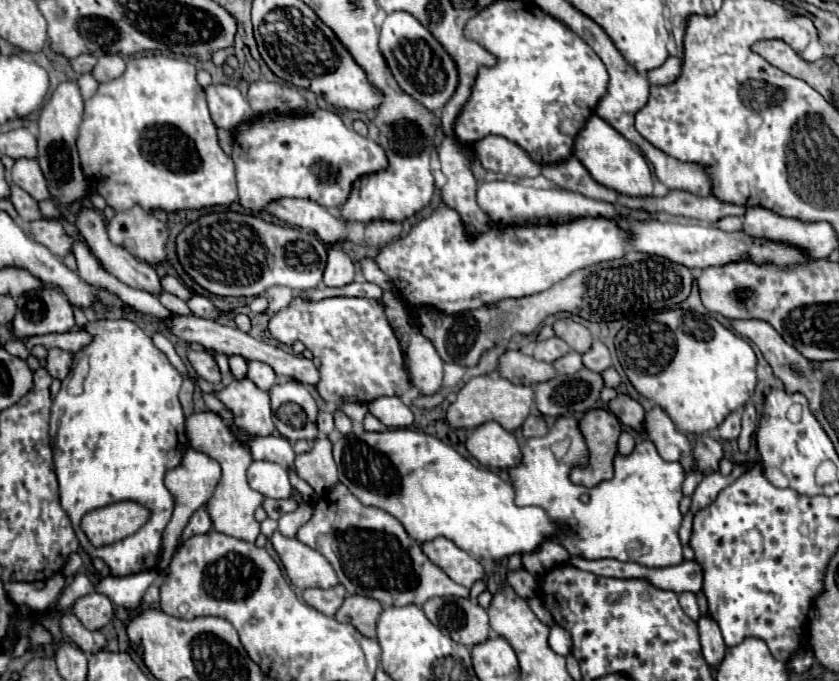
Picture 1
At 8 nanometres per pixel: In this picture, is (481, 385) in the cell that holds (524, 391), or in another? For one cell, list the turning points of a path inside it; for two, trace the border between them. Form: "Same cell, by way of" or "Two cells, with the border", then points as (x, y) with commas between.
Same cell, by way of (502, 387)

